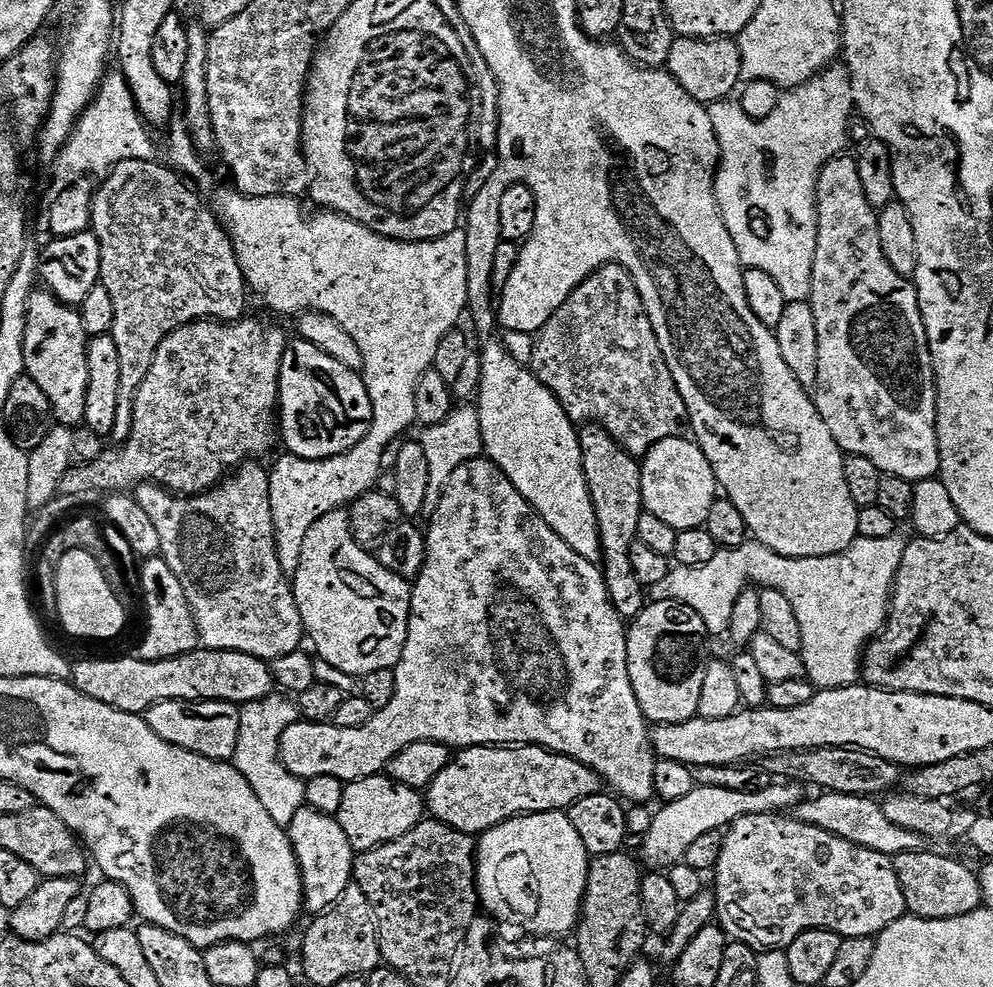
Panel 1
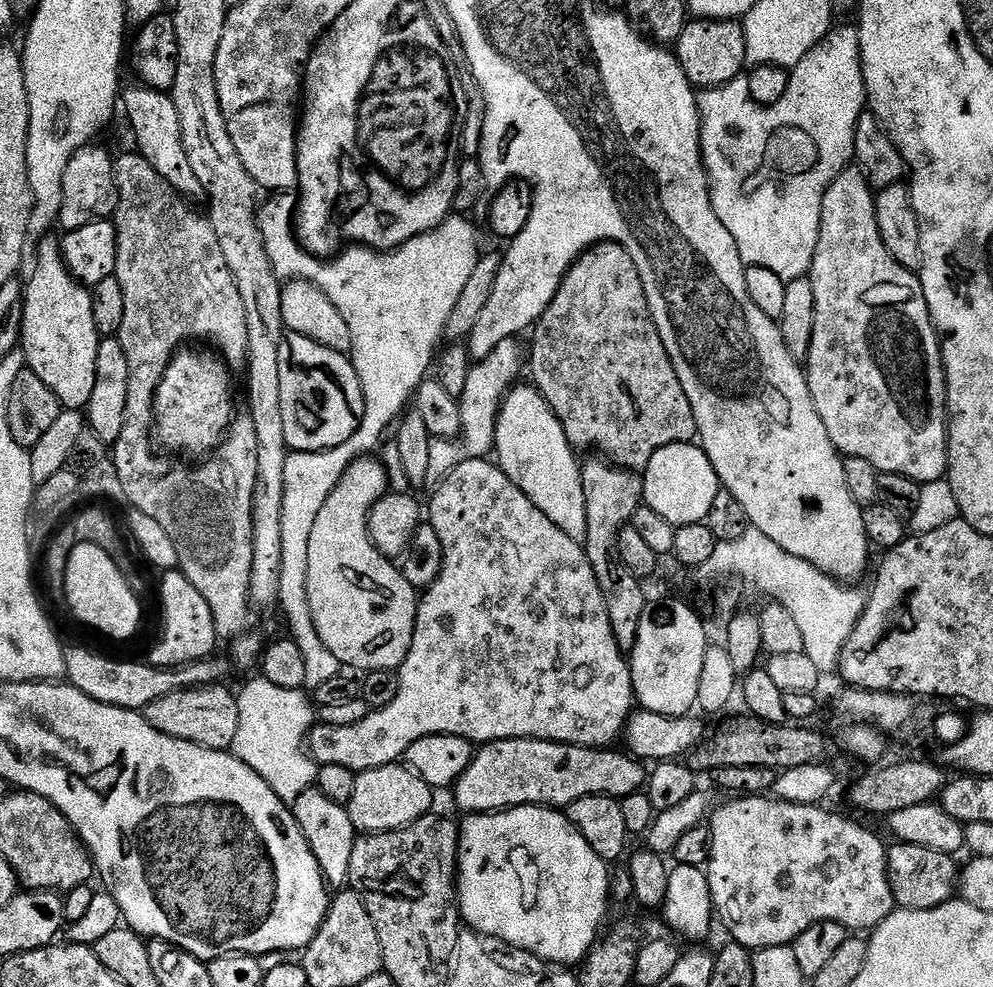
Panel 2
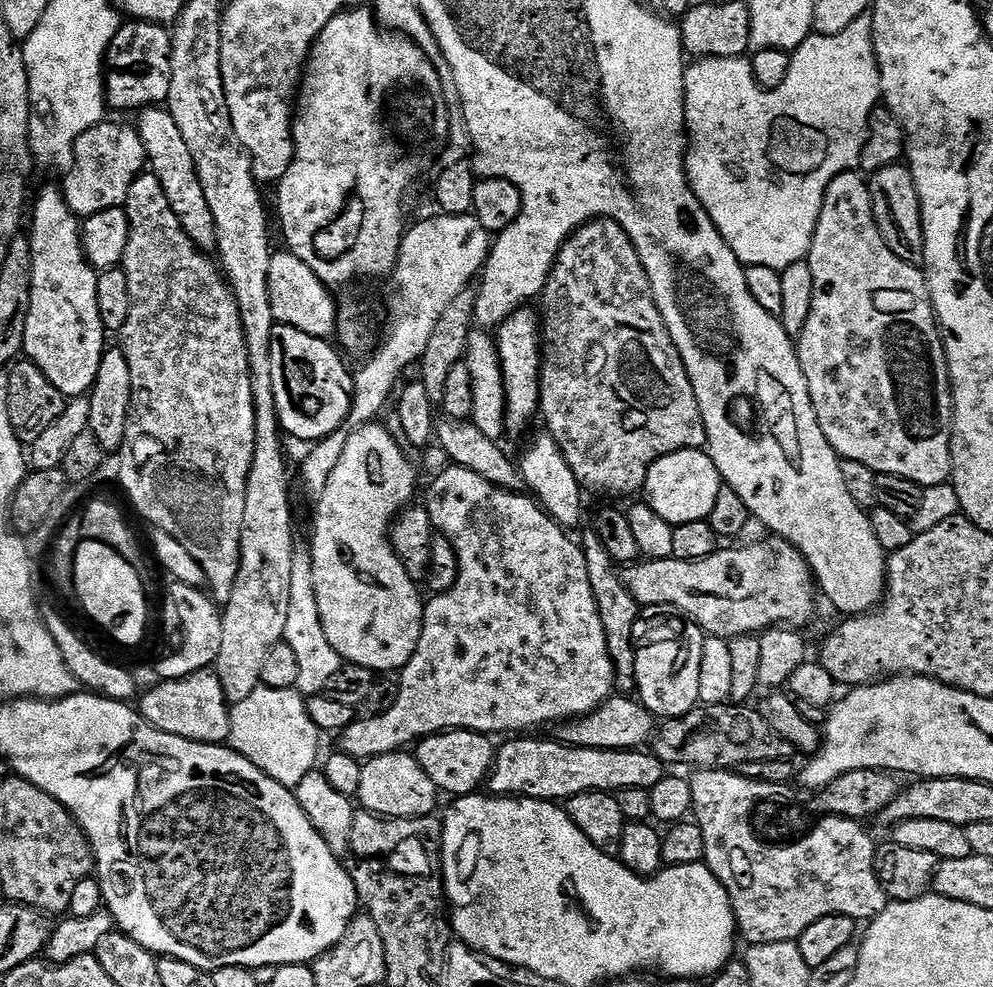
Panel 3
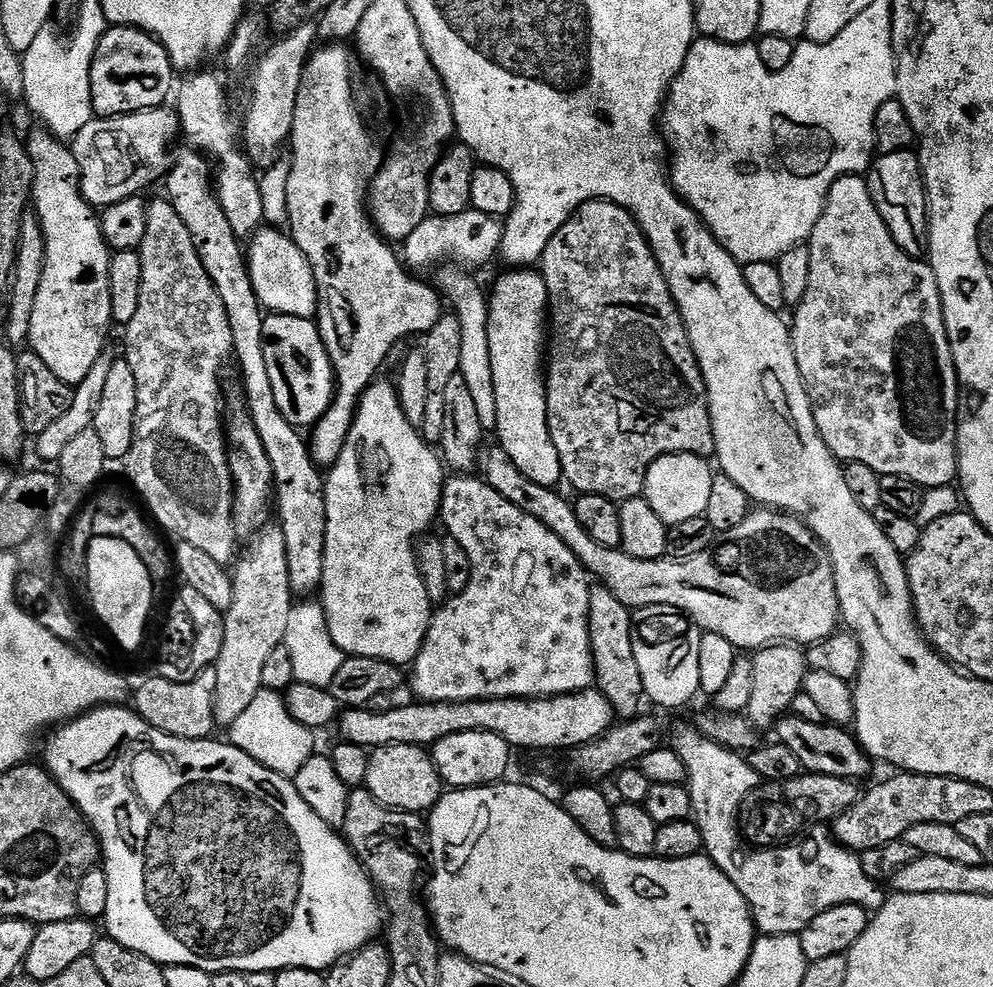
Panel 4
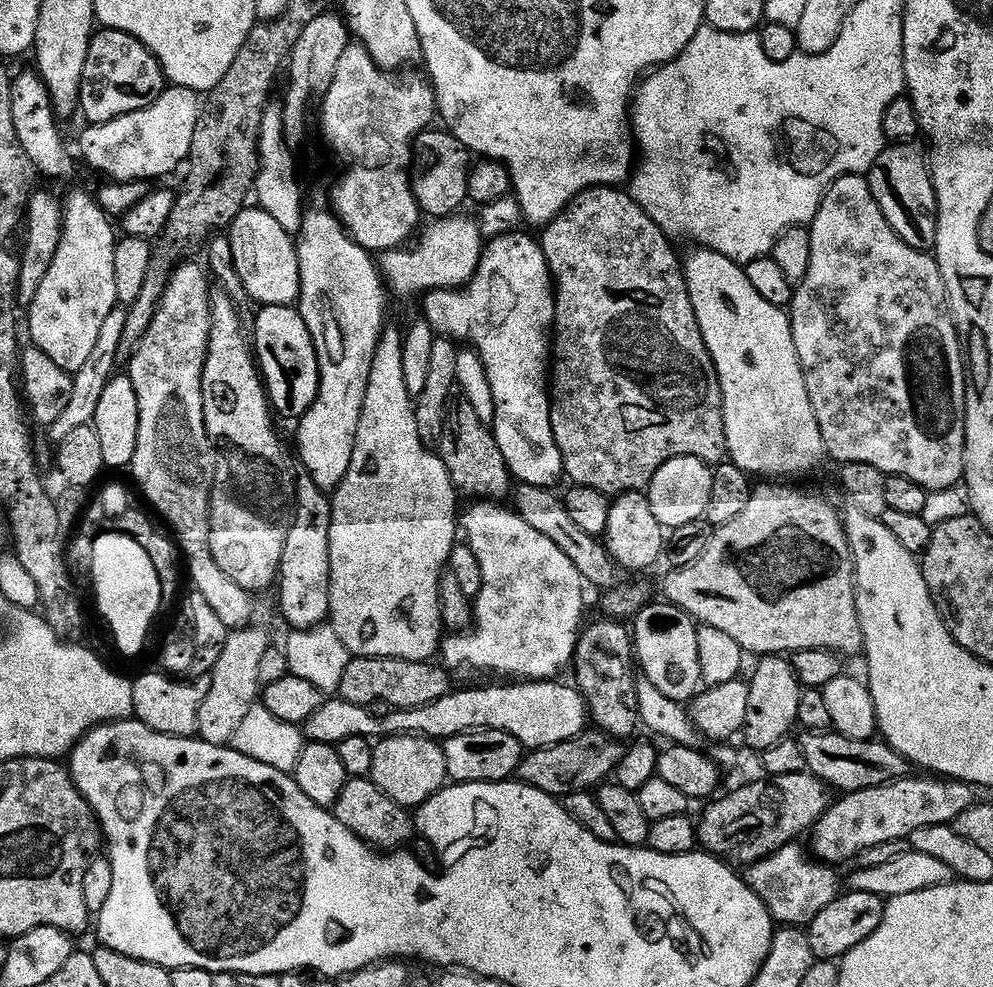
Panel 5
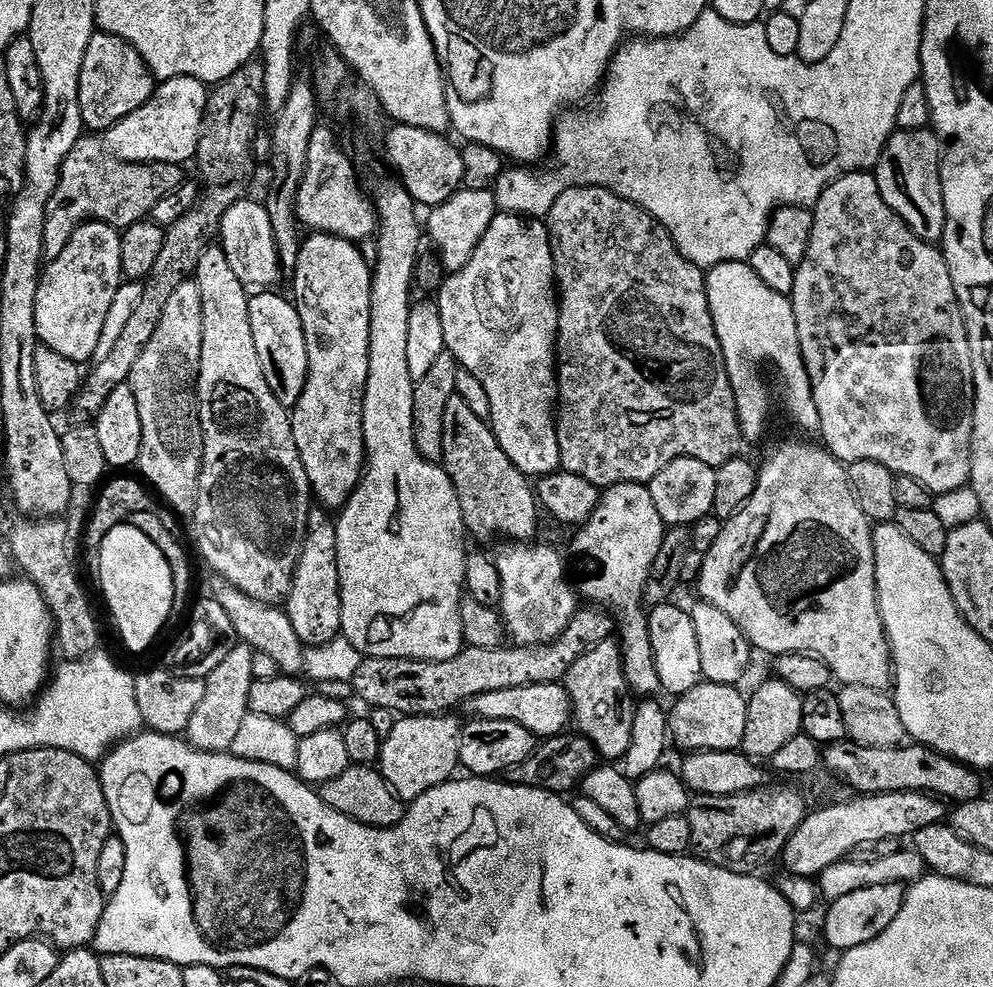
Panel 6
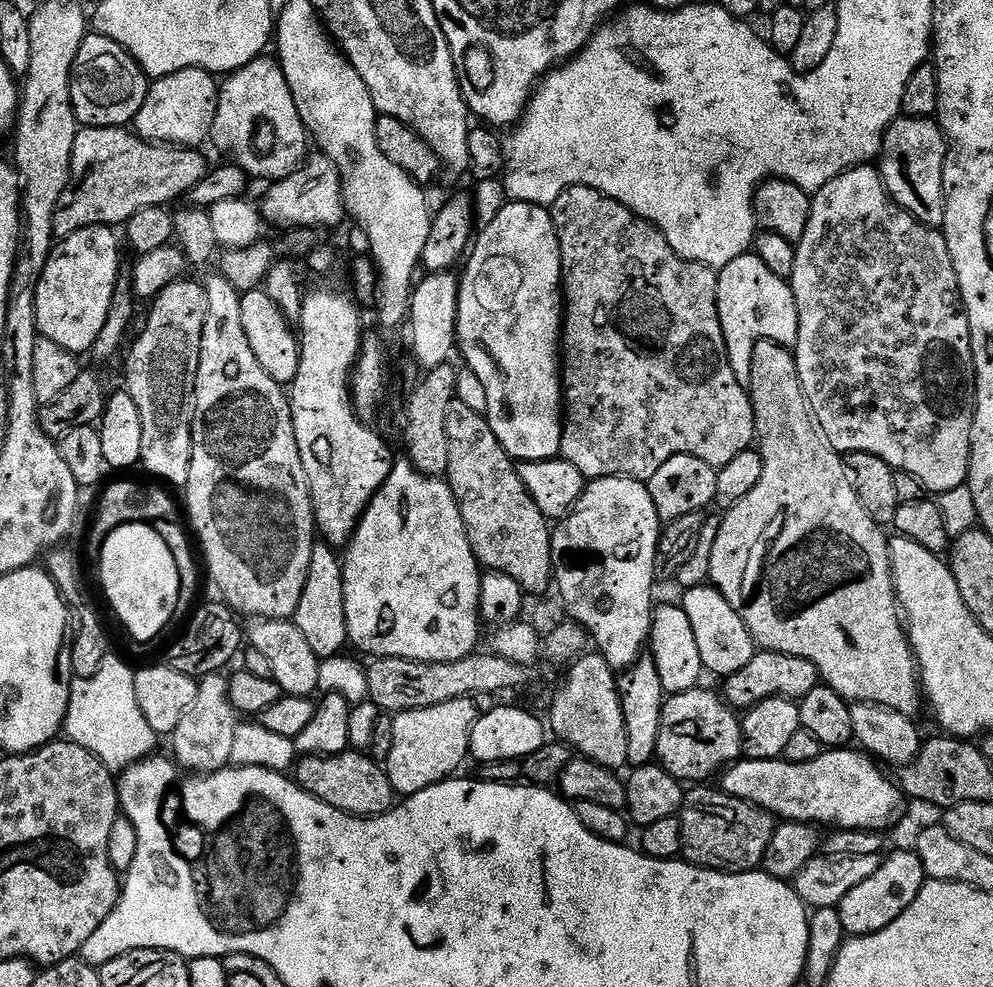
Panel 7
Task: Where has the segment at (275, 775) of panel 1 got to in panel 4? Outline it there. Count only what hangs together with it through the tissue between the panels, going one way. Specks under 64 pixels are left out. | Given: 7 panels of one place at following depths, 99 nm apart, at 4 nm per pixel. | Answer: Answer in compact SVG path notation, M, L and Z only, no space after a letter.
M262 690L250 707L242 713L238 722L230 729L230 742L238 750L242 750L254 762L266 766L283 776L294 778L302 766L314 755L312 748L313 729L302 726L290 718L290 710L286 710L286 702L279 692Z

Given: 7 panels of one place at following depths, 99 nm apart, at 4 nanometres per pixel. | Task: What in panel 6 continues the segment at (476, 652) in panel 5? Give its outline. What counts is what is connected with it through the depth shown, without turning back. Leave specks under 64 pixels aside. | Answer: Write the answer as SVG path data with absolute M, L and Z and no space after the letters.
M508 542L500 553L495 553L496 569L502 580L502 594L498 611L504 622L505 633L516 646L539 646L548 644L562 634L578 611L578 592L570 579L570 572L564 569L564 560L552 548L537 542Z

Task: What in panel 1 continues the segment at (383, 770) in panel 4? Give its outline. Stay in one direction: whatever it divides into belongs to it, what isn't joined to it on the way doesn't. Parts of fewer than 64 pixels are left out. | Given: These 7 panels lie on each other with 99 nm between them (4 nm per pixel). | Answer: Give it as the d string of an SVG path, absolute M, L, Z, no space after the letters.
M381 774L345 783L342 806L336 811L335 818L342 830L346 830L353 853L359 854L402 838L402 834L414 830L425 816L426 800L417 789Z

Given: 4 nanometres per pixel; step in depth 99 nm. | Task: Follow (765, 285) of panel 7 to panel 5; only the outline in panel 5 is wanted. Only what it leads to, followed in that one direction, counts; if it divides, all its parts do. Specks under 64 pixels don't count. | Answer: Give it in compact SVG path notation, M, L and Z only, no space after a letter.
M697 247L689 254L688 260L683 261L684 277L690 294L690 302L694 306L694 314L698 318L698 326L702 330L702 338L706 342L706 350L710 350L710 358L716 367L716 373L720 379L722 390L722 410L724 411L724 425L726 426L726 446L728 447L727 459L736 464L749 477L764 476L760 478L784 478L780 476L808 476L823 460L826 460L824 439L822 430L814 418L814 406L810 406L810 394L806 390L806 378L798 358L798 350L794 346L794 334L792 333L792 321L789 313L778 306L770 306L766 298L758 295L758 290L750 286L750 278L746 278L743 267L736 264L730 258L726 258L717 252L711 252L708 248Z

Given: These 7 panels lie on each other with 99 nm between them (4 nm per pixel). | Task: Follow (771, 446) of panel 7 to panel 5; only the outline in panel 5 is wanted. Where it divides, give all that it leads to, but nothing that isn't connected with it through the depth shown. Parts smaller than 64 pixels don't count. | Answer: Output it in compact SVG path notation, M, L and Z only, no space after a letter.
M780 482L761 484L764 485L761 488L759 485L753 491L750 502L746 502L745 510L742 510L742 514L738 514L738 518L734 518L734 522L726 522L726 526L713 531L712 541L708 543L706 554L702 554L698 562L685 568L669 571L669 576L664 580L663 599L688 613L701 625L730 634L730 638L734 638L734 642L738 642L738 646L744 649L745 653L757 652L757 657L760 658L819 648L823 648L825 652L843 654L845 657L846 655L852 656L855 652L857 655L864 647L864 635L856 613L856 559L852 556L852 548L848 544L848 532L844 529L844 520L836 517L831 502L823 500L820 496L807 496L806 493L799 492L796 488L783 488L780 485L783 483Z

